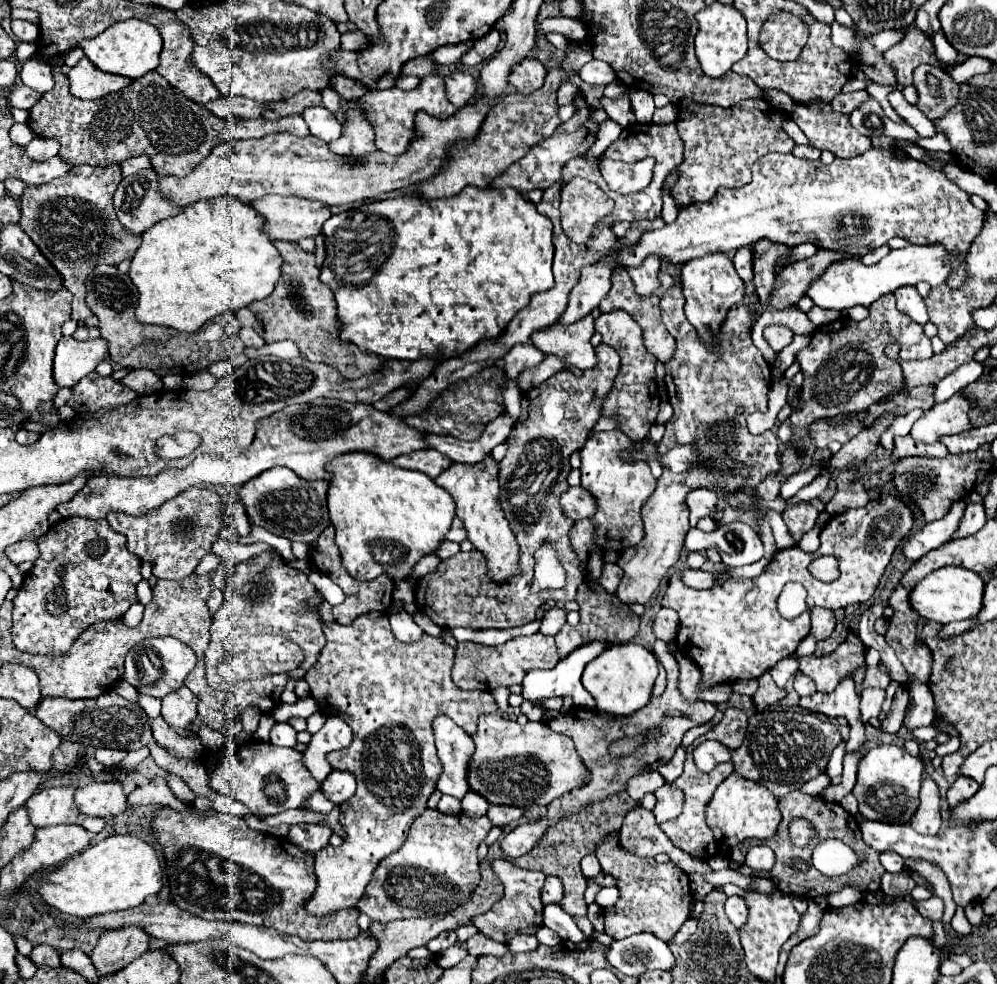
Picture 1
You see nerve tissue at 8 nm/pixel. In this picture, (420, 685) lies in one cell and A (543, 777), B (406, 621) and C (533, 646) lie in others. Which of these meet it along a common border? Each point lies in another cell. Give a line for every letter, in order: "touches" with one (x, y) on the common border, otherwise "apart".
A: touches (479, 718)
B: touches (398, 638)
C: touches (459, 686)

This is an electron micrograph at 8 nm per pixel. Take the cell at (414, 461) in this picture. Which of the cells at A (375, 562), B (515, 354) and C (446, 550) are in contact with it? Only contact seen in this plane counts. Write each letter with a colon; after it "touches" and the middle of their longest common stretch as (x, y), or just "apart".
A: touches (413, 469)
B: apart
C: apart

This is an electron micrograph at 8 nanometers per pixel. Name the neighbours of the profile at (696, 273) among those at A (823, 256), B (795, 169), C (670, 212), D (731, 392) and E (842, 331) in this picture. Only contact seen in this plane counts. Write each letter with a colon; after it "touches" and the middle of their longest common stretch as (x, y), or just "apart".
A: apart
B: touches (702, 256)
C: apart
D: touches (688, 320)
E: apart

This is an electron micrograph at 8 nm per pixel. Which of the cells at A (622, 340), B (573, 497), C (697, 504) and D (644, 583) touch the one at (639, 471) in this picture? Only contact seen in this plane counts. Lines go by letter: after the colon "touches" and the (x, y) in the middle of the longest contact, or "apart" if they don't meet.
A: touches (627, 436)
B: touches (594, 496)
C: apart
D: touches (641, 518)

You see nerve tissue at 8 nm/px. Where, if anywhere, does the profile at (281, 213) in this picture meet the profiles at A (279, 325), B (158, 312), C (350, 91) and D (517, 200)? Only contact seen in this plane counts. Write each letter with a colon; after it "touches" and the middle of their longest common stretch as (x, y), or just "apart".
A: touches (285, 240)
B: touches (264, 220)
C: apart
D: touches (324, 222)

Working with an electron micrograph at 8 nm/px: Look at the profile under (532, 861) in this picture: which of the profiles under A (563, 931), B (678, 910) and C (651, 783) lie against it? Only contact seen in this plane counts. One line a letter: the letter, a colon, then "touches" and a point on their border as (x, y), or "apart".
A: touches (565, 910)
B: touches (603, 840)
C: touches (632, 797)

